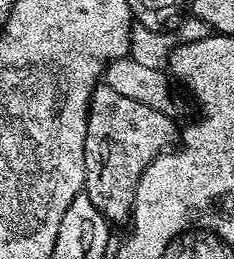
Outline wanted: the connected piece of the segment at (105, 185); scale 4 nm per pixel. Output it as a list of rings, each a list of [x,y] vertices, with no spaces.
[[[105,85],[93,89],[92,100],[88,102],[83,194],[90,197],[94,209],[109,224],[127,224],[131,220],[134,193],[142,173],[177,142],[178,127],[176,131],[172,119],[171,114],[142,105]]]

